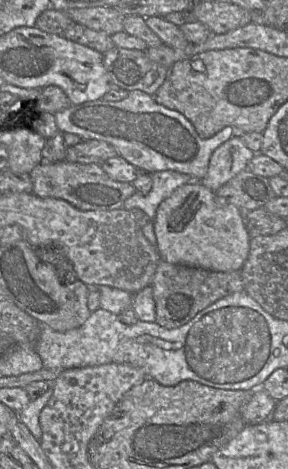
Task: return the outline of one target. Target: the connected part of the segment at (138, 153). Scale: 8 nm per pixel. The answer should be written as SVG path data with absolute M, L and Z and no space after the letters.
M143 91L128 92L120 101L99 99L71 105L57 112L55 121L58 131L76 134L84 140L107 142L137 169L149 173L171 170L200 182L207 173L214 150L232 137L232 127L226 126L211 138L202 139L193 124L180 112L158 104L153 96Z

